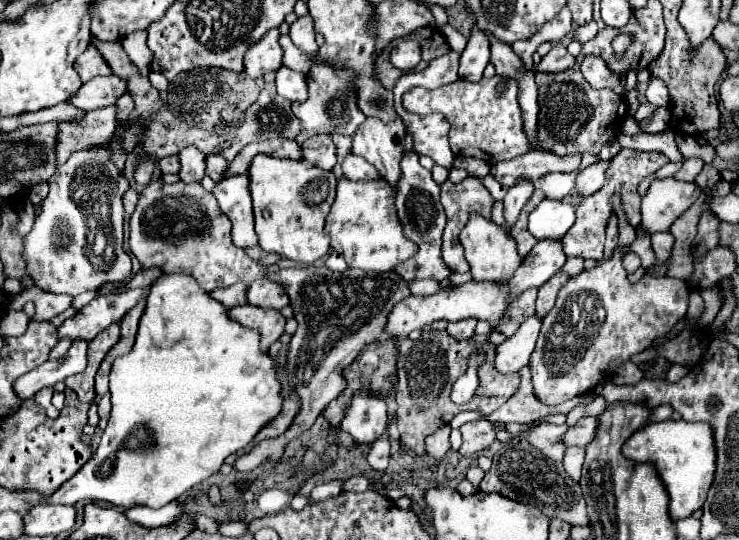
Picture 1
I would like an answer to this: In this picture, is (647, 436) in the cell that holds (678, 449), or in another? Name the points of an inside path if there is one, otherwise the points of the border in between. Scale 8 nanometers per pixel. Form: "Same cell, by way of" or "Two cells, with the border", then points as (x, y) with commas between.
Same cell, by way of (665, 437)

